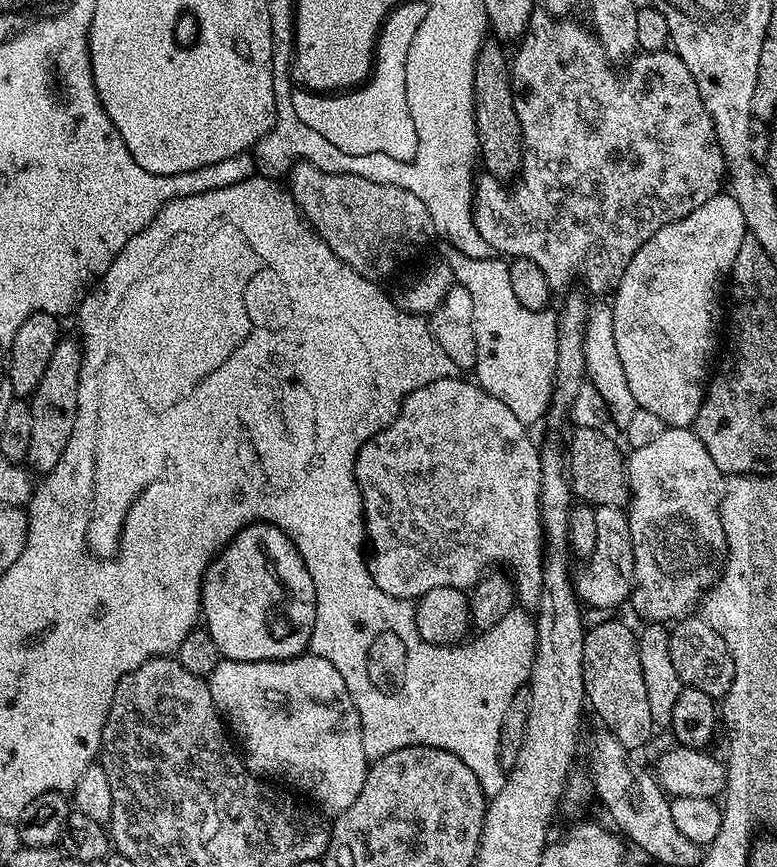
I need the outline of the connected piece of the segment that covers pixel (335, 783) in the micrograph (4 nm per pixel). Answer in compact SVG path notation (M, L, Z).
M311 654L296 656L293 660L224 658L206 679L221 717L234 736L236 731L235 739L244 743L242 759L249 772L261 778L284 776L286 783L300 784L310 799L317 800L331 814L344 812L350 802L362 794L362 782L366 782L370 761L362 750L358 710L350 698L350 690L346 690L346 682L342 682L342 674L338 674L326 658Z

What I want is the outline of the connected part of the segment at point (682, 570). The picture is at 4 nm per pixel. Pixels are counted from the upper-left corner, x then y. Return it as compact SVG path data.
M665 427L656 441L631 449L626 456L628 469L628 525L626 531L632 542L634 578L630 605L648 622L675 622L684 619L692 608L703 601L720 578L726 559L720 503L724 497L726 476L714 466L714 458L706 454L706 446L692 428Z

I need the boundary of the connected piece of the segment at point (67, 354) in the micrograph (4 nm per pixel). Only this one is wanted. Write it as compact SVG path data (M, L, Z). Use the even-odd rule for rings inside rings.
M61 338L54 354L50 354L50 362L46 366L46 374L42 374L42 382L38 382L38 390L30 397L34 427L30 434L27 463L33 469L51 470L60 464L62 450L68 448L72 433L78 425L76 411L82 408L82 402L78 398L78 382L85 366L81 341Z

